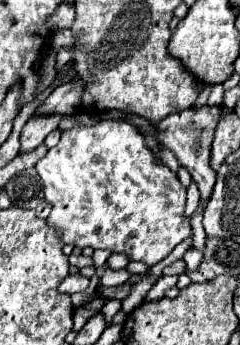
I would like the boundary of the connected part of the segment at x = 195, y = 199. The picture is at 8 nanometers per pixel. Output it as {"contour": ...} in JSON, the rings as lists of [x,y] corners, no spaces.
{"contour":[[[194,181],[187,188],[187,200],[185,207],[185,216],[191,216],[197,209],[200,201],[200,193]]]}

